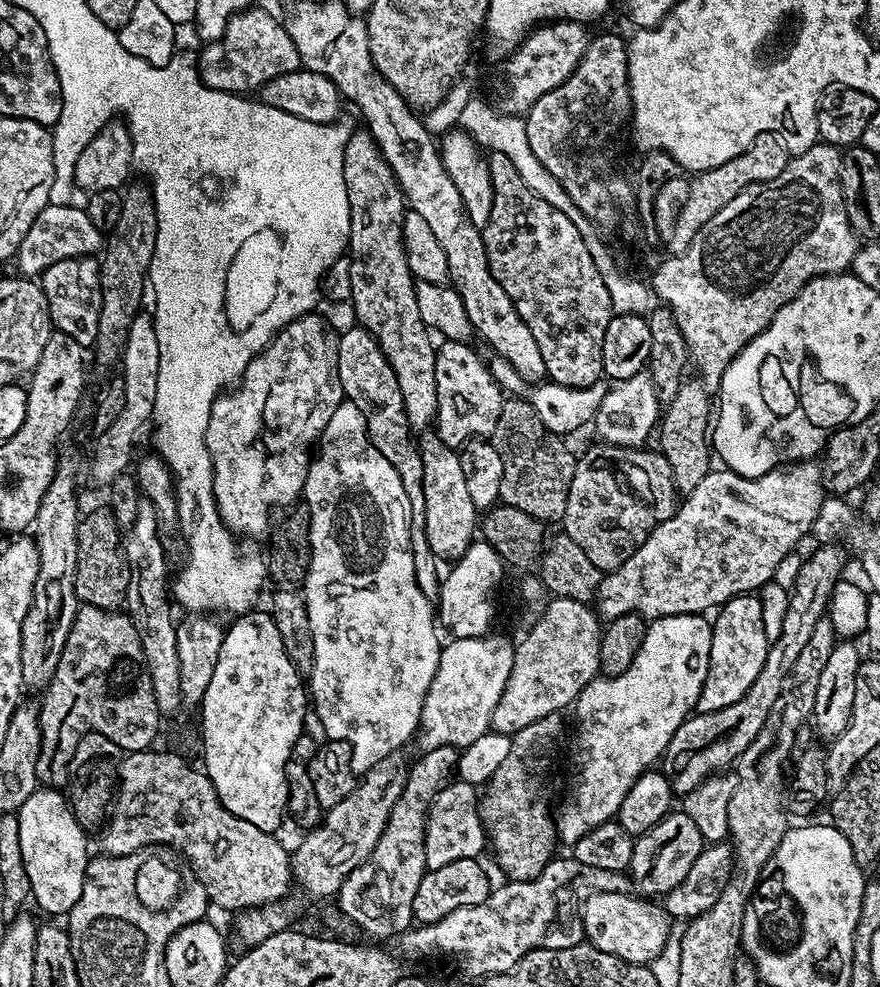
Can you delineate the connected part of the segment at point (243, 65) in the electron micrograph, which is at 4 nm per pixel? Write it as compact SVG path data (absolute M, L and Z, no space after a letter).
M255 6L232 16L222 38L205 43L203 47L198 52L200 79L206 86L223 92L252 94L266 82L302 67L287 27L281 21L279 24L266 9Z

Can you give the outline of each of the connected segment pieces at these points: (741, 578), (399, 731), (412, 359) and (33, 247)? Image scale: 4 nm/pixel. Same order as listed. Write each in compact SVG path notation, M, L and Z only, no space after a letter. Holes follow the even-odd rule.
M815 459L790 464L787 465L786 470L767 472L758 478L746 478L745 476L739 476L736 472L727 470L716 471L717 470L708 471L706 478L702 478L702 482L698 482L698 486L694 486L694 490L687 493L687 495L679 501L678 507L675 509L673 515L669 517L668 520L658 524L649 537L638 546L638 550L635 550L634 554L630 555L630 558L628 558L626 562L622 562L622 564L612 572L601 575L600 585L594 597L594 608L605 621L613 620L622 614L628 614L630 612L638 613L639 616L644 617L645 621L648 622L657 620L663 616L677 616L678 614L690 614L694 616L707 613L709 611L707 608L712 608L711 610L719 609L720 605L735 596L755 593L773 579L778 562L782 561L782 558L785 558L785 556L791 552L797 551L798 545L796 545L796 543L798 543L804 535L807 537L809 533L811 533L812 527L814 526L814 518L817 517L818 510L821 509L821 503L826 499L826 493L821 480L820 467ZM780 500L788 500L788 512L780 512Z
M344 399L334 410L330 422L326 422L326 430L320 435L318 451L315 453L312 465L308 468L302 500L310 508L309 540L312 547L308 575L302 585L302 595L308 607L310 630L314 634L314 664L310 673L310 704L316 708L316 716L324 727L328 740L341 740L352 748L352 769L358 774L369 772L374 762L382 762L392 752L399 752L408 739L417 735L420 727L420 715L424 705L426 690L430 690L430 682L434 682L434 674L438 670L442 639L436 633L438 620L434 615L433 601L422 594L418 586L418 578L414 578L414 554L410 550L410 526L408 511L410 498L406 498L406 489L402 486L402 478L398 478L398 470L378 454L378 450L370 442L366 418L354 402Z
M367 130L353 131L349 135L344 147L344 181L350 206L350 234L346 255L350 262L350 307L356 315L355 323L365 328L378 342L382 354L386 354L386 362L390 362L390 370L394 370L394 378L398 378L398 387L402 390L408 425L413 430L427 428L435 421L438 410L438 382L434 382L437 345L432 344L430 329L424 325L418 314L414 277L406 262L402 238L402 222L406 211L404 192Z
M63 204L47 206L40 211L38 218L26 230L26 238L22 238L20 248L16 251L14 264L17 264L19 275L38 278L54 262L62 262L75 256L92 256L102 248L102 233L94 228L83 207Z

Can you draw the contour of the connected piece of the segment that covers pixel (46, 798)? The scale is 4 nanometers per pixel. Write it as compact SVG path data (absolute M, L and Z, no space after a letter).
M47 786L37 787L26 802L22 802L20 811L16 813L18 820L19 845L22 848L22 861L25 862L26 873L30 878L32 887L31 899L44 912L49 912L52 916L63 917L78 902L82 894L84 878L88 874L88 840L86 829L74 818L71 803L66 799L63 791L49 788Z

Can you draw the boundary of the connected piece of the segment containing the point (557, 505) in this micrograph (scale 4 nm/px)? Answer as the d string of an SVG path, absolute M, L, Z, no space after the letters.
M526 398L505 399L502 410L498 414L498 422L494 426L490 437L496 445L498 454L502 454L502 486L500 500L505 504L522 510L522 514L530 514L534 518L545 522L560 522L566 509L567 494L570 491L571 478L577 457L564 445L565 441L542 426L534 406Z

